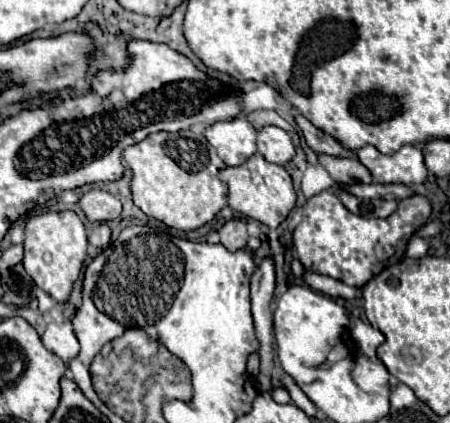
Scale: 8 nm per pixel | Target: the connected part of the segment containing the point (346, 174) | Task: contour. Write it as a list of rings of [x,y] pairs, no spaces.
[[[319,155],[319,161],[325,165],[329,175],[335,181],[353,185],[353,183],[373,183],[373,177],[369,169],[359,159],[347,159],[347,157],[329,157]]]

